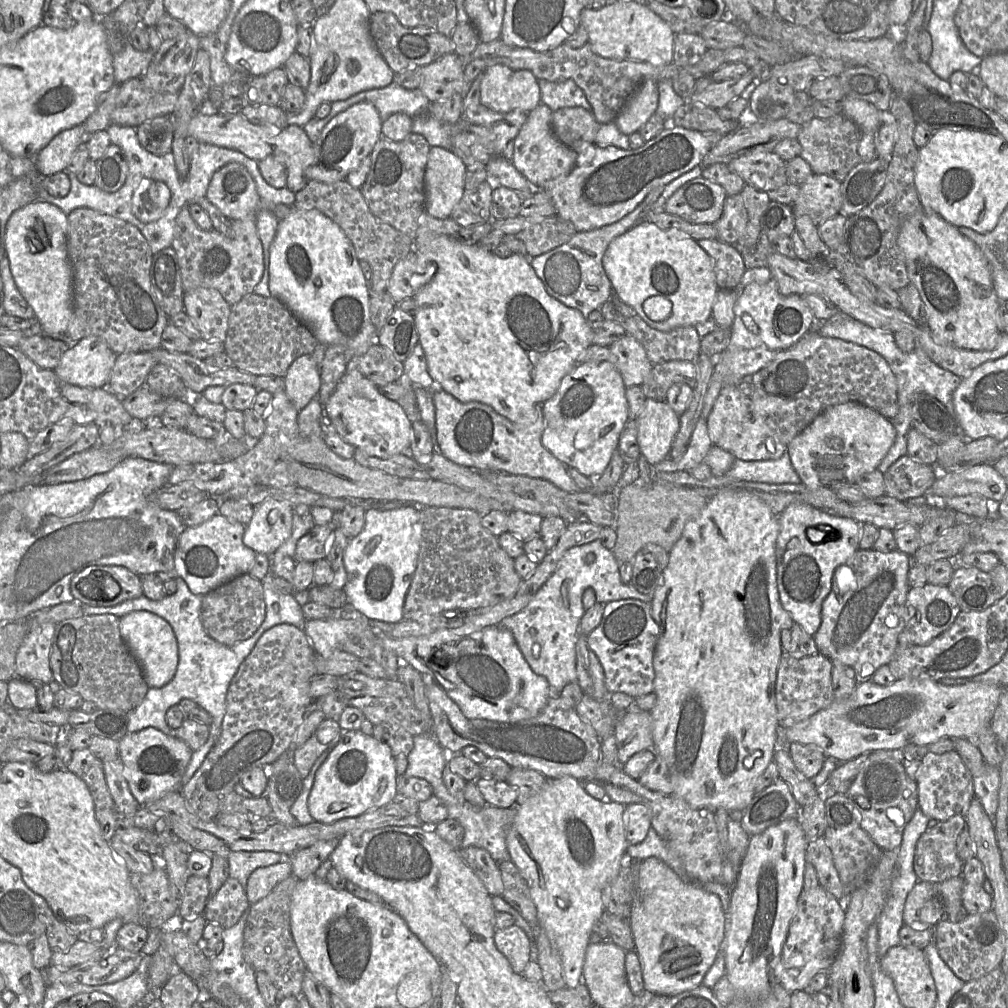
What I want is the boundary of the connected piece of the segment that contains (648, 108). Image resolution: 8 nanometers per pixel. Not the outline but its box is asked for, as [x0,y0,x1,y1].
[613,79,658,136]

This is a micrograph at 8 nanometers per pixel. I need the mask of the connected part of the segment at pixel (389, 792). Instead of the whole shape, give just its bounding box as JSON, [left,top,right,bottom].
[308,730,398,824]

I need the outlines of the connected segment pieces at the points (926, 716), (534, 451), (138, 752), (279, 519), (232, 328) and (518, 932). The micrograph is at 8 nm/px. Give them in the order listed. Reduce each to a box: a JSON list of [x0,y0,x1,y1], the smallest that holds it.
[[786,678,1004,762],[432,388,580,493],[119,727,193,805],[243,499,294,556],[225,293,318,377],[494,925,533,974]]

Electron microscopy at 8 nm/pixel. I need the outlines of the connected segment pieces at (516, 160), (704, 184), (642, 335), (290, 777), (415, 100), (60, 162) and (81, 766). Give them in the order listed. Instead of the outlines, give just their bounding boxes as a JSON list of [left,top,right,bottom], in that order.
[[511,102,577,188],[664,176,727,224],[623,314,701,364],[262,753,304,826],[331,81,431,122],[35,124,87,175],[68,748,114,809]]

